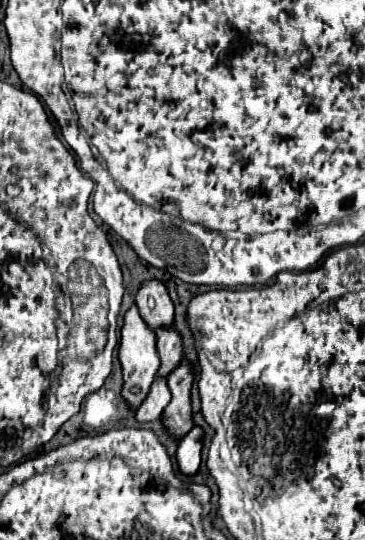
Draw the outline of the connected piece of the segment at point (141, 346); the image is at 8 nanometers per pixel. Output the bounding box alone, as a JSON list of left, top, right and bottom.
[119,305,159,411]

